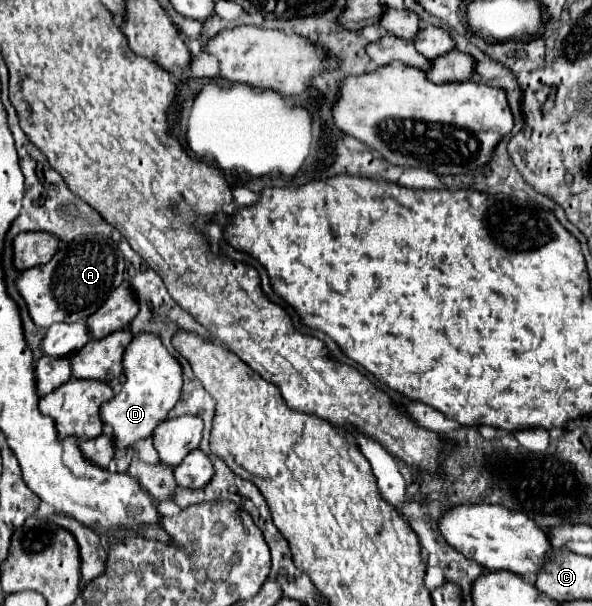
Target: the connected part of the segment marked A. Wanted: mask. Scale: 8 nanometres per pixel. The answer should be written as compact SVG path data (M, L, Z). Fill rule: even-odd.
M78 236L72 242L60 246L48 264L40 264L20 272L16 288L28 306L28 314L40 328L50 328L56 322L82 322L94 314L124 282L124 258L106 236Z

